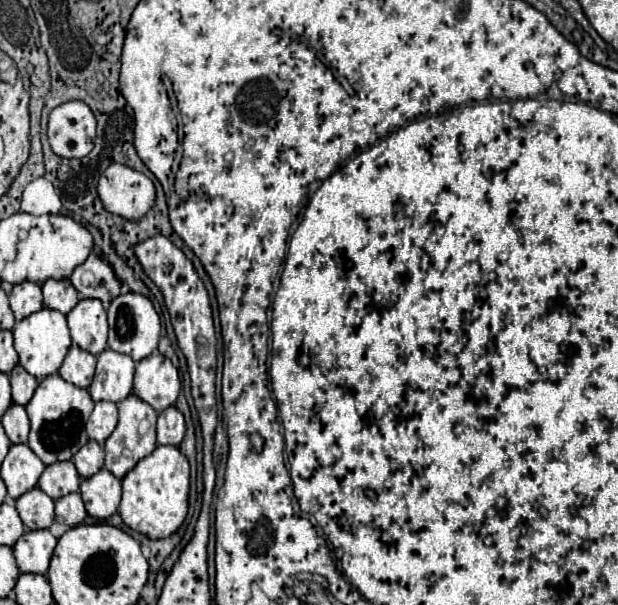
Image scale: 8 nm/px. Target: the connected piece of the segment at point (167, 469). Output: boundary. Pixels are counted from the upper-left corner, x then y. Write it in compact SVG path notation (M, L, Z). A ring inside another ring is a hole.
M158 445L148 457L122 479L122 503L118 507L124 523L150 539L170 537L186 519L188 513L188 459L174 445Z

